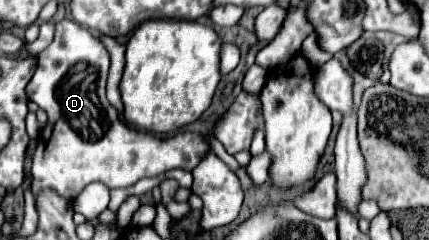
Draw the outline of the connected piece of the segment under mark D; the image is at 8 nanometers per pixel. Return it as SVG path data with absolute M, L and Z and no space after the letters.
M69 18L57 22L55 38L37 56L37 70L31 82L27 84L29 100L39 104L39 108L43 108L49 114L49 122L39 134L39 142L33 156L33 166L31 166L33 192L43 188L53 188L63 198L75 200L89 182L103 182L109 188L125 188L141 178L153 178L171 168L181 168L191 172L201 162L201 158L209 154L209 144L203 140L201 134L179 132L163 140L155 134L131 128L125 120L119 118L119 112L109 104L105 96L107 74L109 74L109 52L105 50L105 46L81 24Z

